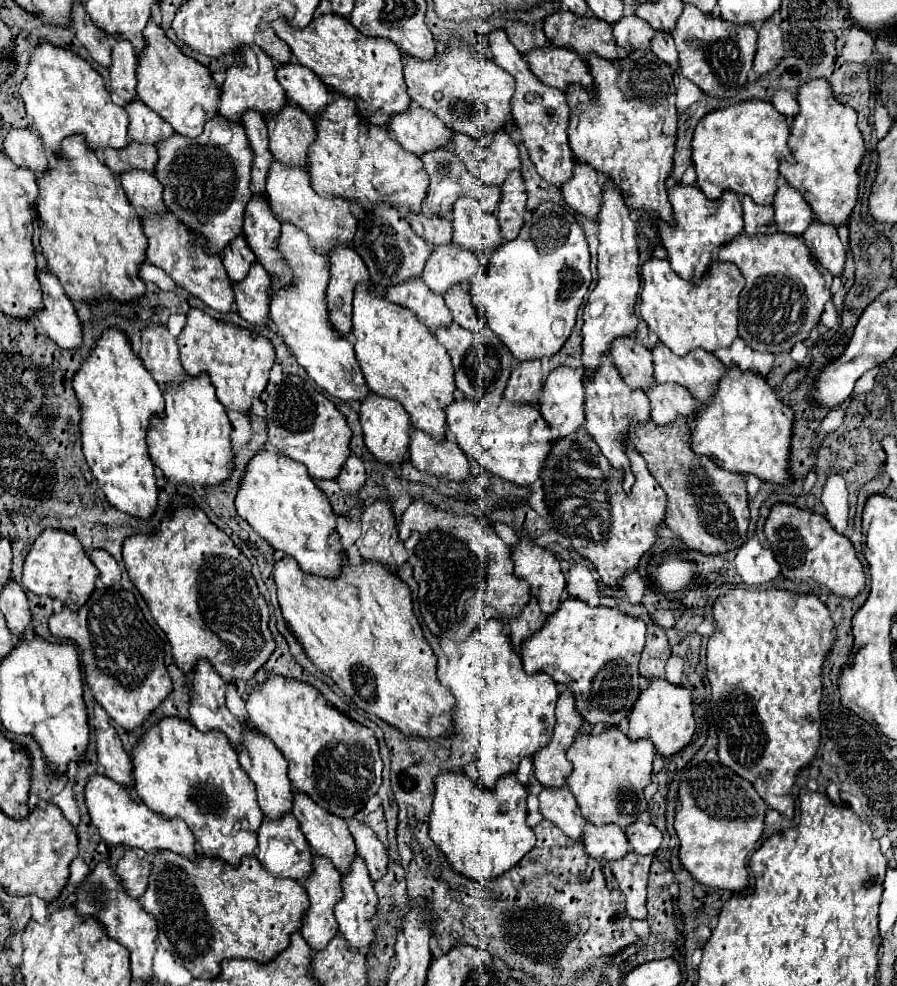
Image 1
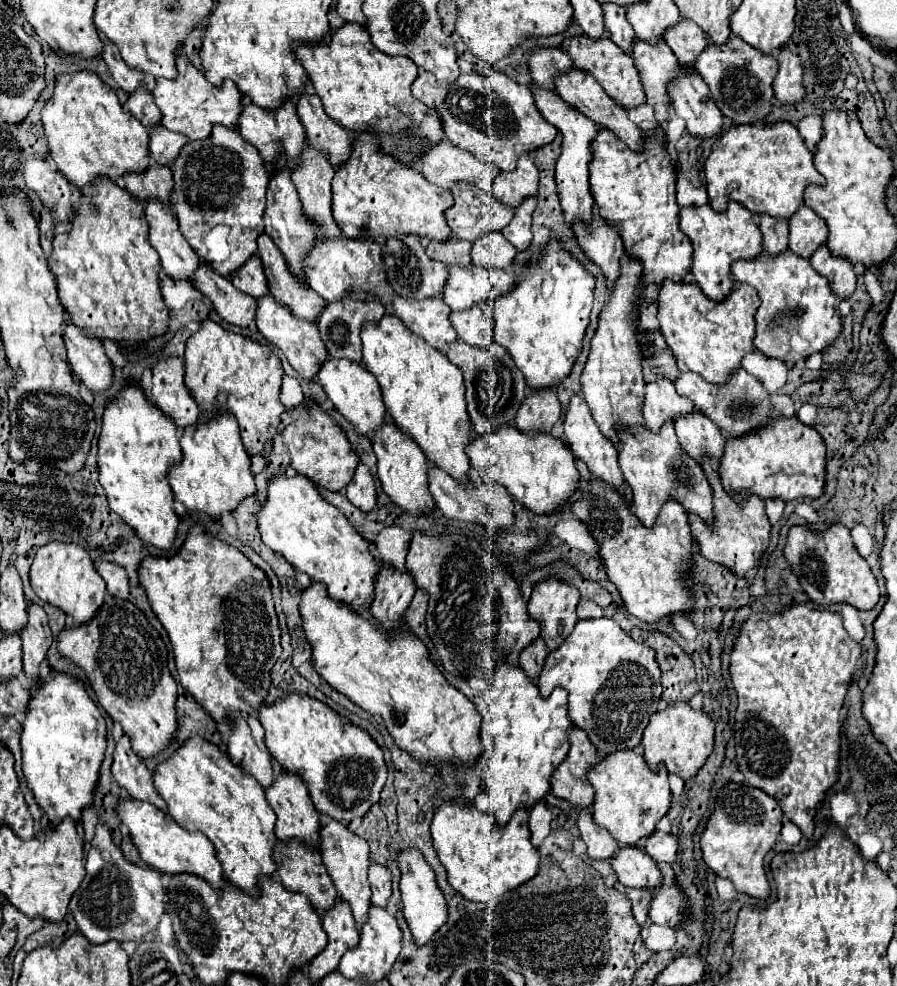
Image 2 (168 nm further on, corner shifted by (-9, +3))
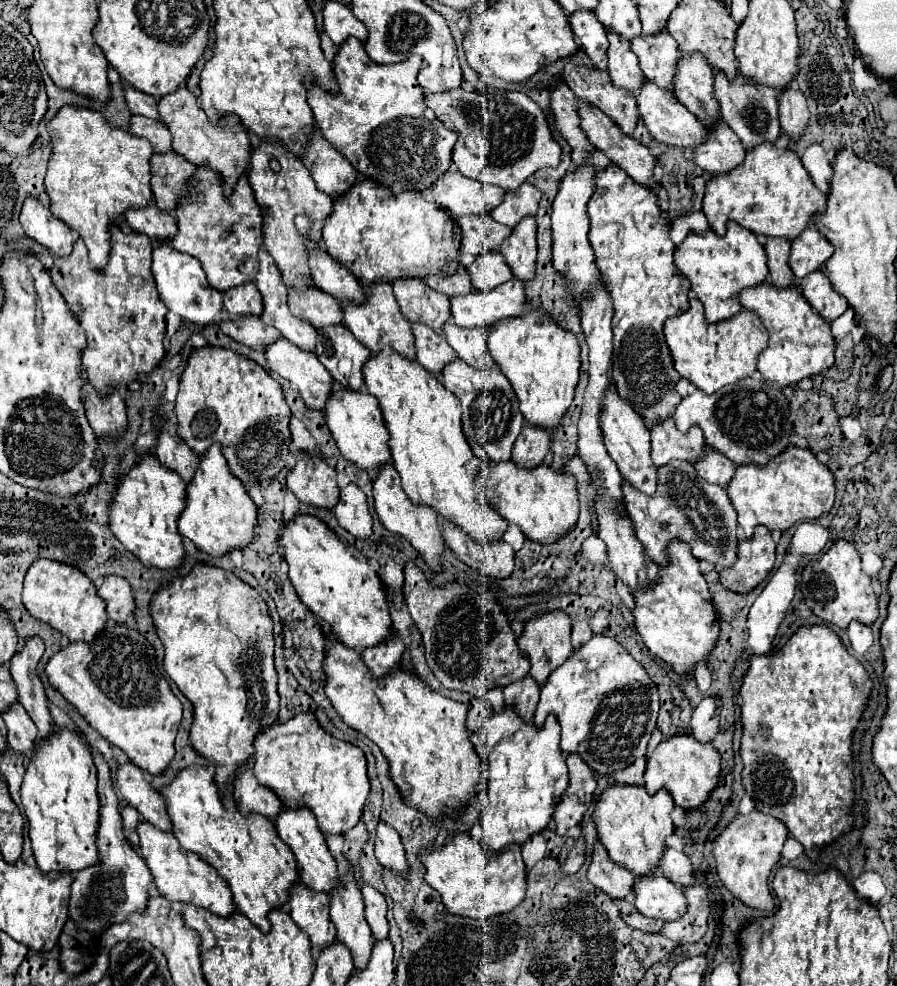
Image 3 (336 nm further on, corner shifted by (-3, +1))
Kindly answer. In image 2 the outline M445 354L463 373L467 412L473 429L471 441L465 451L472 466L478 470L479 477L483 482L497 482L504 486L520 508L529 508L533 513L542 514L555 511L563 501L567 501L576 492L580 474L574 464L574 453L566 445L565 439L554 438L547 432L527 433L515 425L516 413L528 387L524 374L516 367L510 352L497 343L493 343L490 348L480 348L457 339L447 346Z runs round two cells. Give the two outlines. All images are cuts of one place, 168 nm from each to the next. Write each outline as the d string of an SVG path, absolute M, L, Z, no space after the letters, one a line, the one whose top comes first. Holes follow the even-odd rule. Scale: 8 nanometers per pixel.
M457 339L447 346L445 354L450 362L462 370L473 433L491 434L499 426L512 425L528 387L510 352L497 343L490 348L480 348Z
M513 423L499 426L491 434L473 433L465 451L483 482L497 482L504 486L520 508L529 508L533 513L547 514L555 511L563 501L572 497L579 486L580 474L574 464L574 453L566 443L565 439L554 438L547 432L524 432Z

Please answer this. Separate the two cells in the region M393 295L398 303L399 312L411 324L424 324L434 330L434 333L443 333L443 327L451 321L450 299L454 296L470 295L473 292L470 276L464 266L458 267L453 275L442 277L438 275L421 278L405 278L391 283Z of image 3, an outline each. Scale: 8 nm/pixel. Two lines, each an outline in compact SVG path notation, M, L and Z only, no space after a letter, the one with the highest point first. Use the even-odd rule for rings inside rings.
M462 265L458 267L458 271L453 275L446 277L426 276L424 282L428 288L447 296L447 299L453 299L454 296L470 295L470 292L473 292L468 271Z
M405 278L391 283L399 312L411 324L424 324L443 333L443 327L451 321L450 299L428 288L421 278Z

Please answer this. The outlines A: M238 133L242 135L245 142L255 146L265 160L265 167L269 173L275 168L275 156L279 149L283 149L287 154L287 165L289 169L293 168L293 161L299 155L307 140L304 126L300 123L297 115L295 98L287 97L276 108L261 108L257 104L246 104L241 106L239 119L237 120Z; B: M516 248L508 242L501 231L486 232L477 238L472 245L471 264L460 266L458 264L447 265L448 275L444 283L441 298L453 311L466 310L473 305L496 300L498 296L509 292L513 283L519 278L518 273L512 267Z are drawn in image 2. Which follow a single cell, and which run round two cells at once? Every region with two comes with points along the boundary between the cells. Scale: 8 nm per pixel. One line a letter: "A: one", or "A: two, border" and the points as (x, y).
A: one
B: two, border (471, 263), (492, 268), (507, 268), (511, 266)

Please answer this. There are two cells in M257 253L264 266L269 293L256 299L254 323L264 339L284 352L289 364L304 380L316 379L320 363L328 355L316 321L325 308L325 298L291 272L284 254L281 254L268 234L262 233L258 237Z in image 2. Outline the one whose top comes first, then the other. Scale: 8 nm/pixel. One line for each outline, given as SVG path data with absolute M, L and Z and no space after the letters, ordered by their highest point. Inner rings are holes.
M268 234L257 239L257 253L264 266L269 293L288 306L298 318L315 321L325 308L325 298L316 293L302 278L293 274L288 262Z
M272 293L264 294L256 299L255 325L263 334L264 339L274 344L288 359L289 364L304 378L304 380L316 379L319 372L320 363L327 358L323 338L318 329L318 321L309 322L302 318L298 318L292 310L276 301L276 297Z

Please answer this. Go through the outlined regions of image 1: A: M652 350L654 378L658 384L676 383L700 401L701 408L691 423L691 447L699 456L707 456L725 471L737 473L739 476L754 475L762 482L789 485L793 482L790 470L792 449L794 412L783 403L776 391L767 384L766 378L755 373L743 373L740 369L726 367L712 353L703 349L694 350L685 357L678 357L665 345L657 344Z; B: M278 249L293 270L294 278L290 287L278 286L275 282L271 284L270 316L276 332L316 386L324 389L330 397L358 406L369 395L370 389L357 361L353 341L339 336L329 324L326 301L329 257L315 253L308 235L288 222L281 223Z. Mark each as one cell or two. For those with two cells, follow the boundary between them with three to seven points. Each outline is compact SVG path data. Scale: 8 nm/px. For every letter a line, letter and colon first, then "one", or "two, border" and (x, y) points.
A: two, border (726, 367), (718, 382), (718, 389), (715, 395), (702, 406)
B: one

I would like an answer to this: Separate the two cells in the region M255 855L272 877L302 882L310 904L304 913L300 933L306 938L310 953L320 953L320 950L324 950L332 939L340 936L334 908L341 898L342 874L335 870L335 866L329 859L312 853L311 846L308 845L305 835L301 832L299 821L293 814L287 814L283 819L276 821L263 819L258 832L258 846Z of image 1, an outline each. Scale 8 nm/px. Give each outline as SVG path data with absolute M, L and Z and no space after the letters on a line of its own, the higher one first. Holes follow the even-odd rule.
M287 814L283 819L276 821L263 819L258 832L258 846L255 855L272 877L304 882L304 879L313 873L314 853L305 835L301 832L299 821L293 814Z
M321 855L313 856L313 873L302 882L310 904L304 913L302 931L300 932L306 938L307 946L312 954L320 953L320 950L324 950L332 939L340 936L334 908L341 898L341 878L342 874L335 870L335 866L329 859L321 857Z

